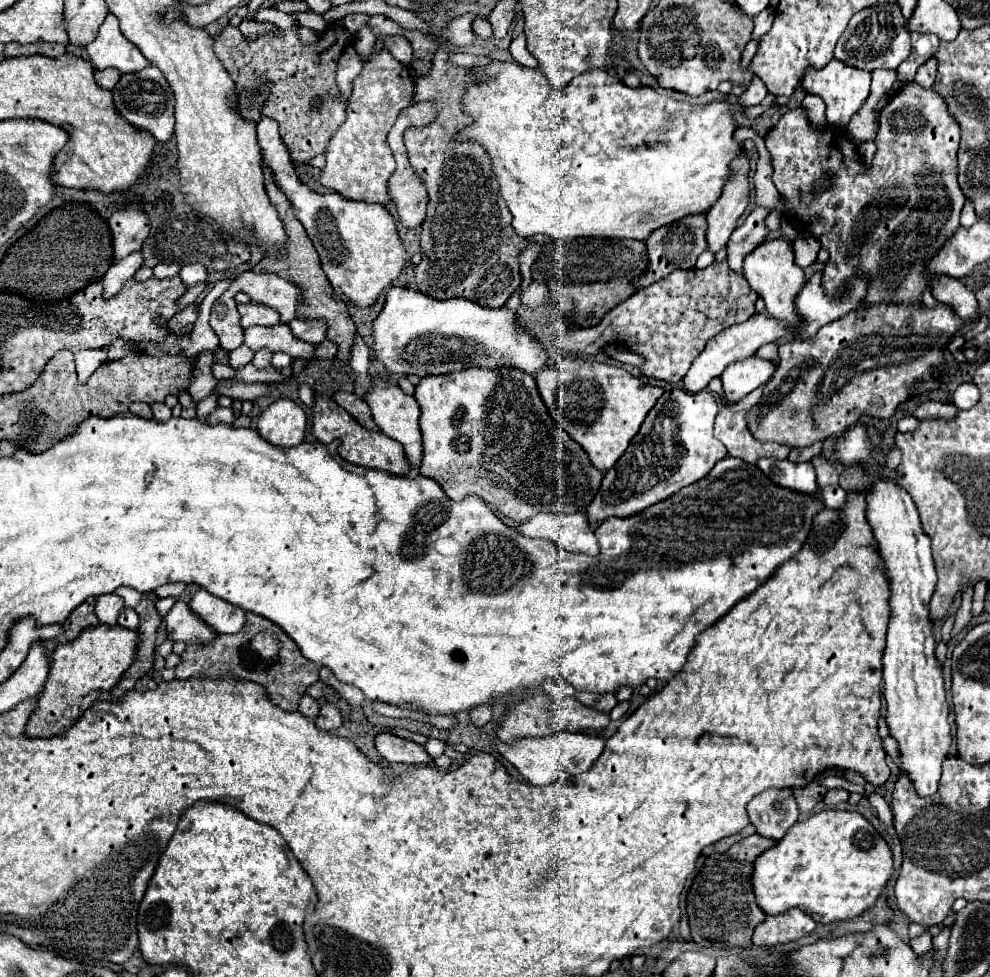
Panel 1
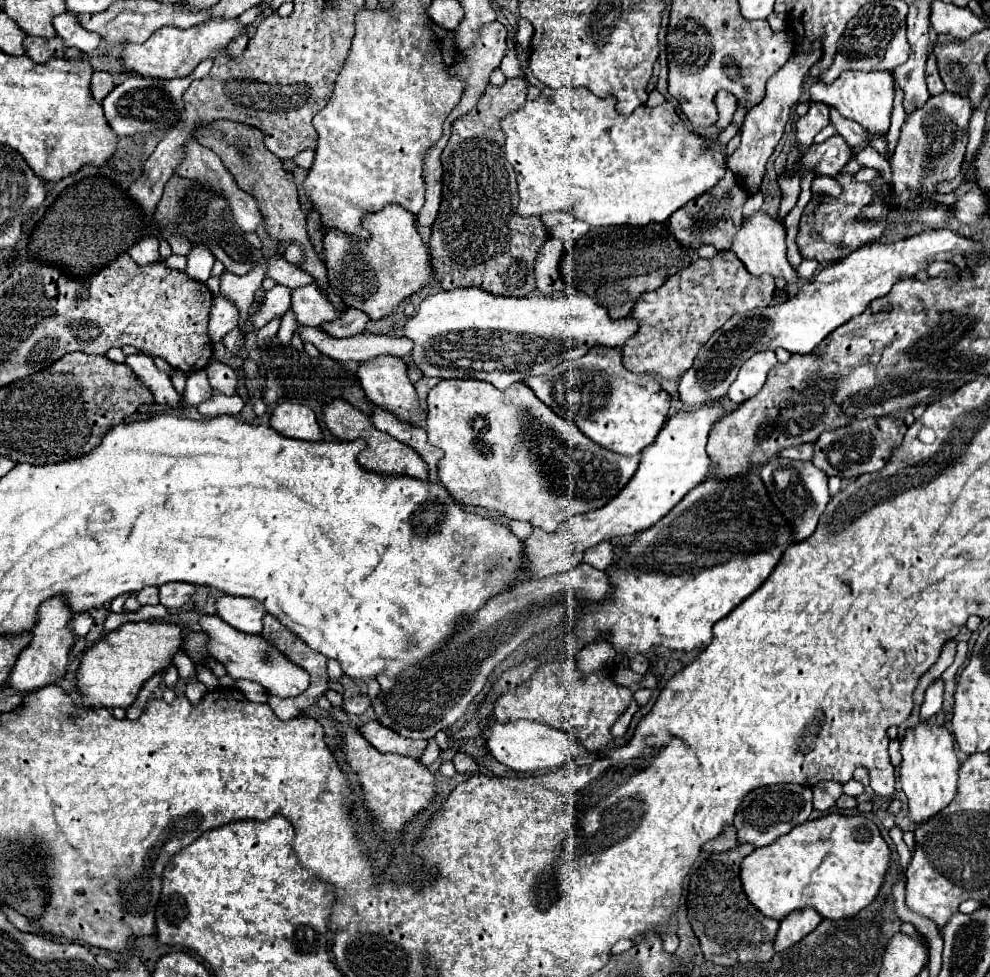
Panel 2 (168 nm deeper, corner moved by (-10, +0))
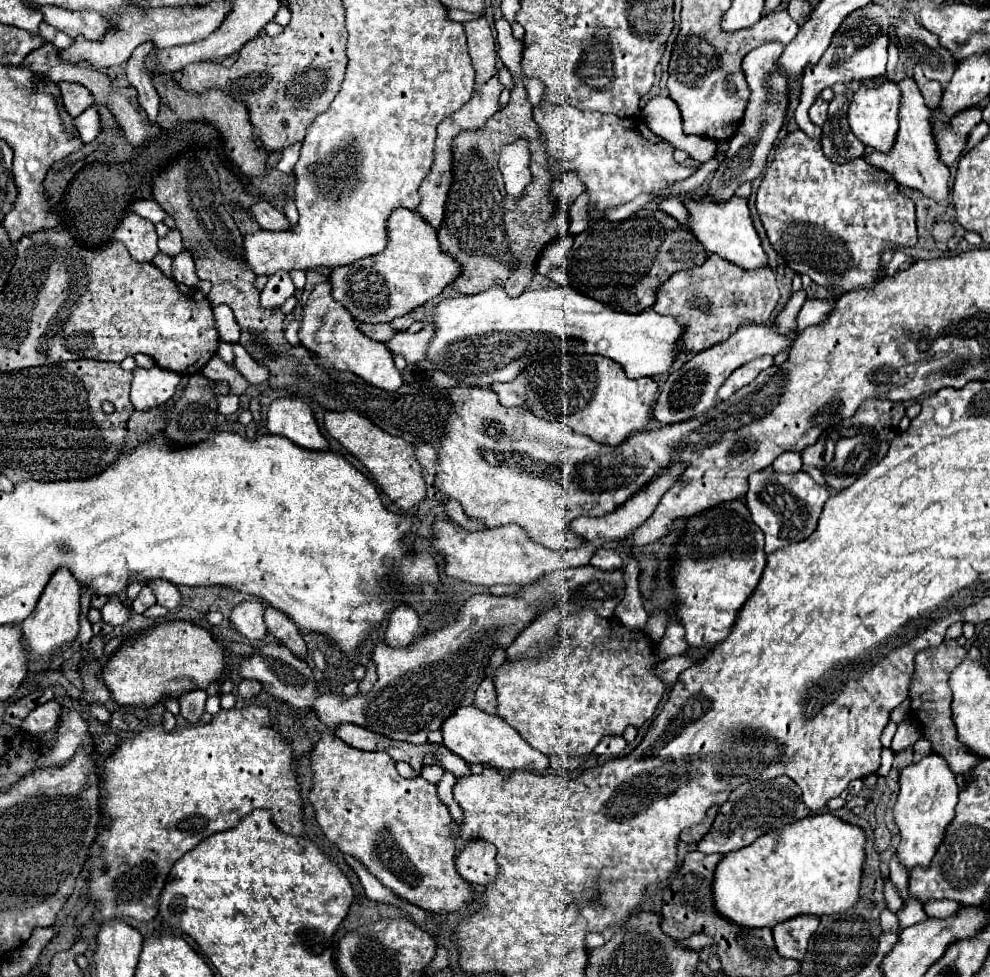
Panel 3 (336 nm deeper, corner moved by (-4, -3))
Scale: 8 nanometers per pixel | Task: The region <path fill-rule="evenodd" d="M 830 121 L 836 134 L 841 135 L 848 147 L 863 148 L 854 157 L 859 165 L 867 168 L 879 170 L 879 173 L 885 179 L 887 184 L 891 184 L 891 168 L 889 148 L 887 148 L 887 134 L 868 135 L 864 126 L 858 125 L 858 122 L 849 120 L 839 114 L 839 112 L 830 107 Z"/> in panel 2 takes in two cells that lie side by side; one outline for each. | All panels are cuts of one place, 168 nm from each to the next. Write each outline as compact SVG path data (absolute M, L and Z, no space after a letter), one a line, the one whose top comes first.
M830 107L830 121L836 134L841 135L848 147L852 148L875 148L878 154L886 161L890 161L889 148L887 148L887 134L868 135L864 126L858 125L858 122L849 120L839 114L839 112Z
M863 148L863 150L860 150L857 156L854 157L854 160L857 160L862 167L879 170L880 175L885 179L885 182L889 185L891 184L890 161L886 161L882 158L875 148Z

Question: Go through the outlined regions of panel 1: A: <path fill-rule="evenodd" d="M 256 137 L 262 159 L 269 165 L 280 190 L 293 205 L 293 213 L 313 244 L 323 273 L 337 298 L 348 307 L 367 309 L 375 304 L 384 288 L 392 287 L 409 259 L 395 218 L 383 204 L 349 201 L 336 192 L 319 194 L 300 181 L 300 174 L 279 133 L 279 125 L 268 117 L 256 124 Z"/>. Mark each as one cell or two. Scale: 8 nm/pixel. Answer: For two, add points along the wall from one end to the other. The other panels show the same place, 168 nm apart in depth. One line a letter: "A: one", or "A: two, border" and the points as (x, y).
A: one

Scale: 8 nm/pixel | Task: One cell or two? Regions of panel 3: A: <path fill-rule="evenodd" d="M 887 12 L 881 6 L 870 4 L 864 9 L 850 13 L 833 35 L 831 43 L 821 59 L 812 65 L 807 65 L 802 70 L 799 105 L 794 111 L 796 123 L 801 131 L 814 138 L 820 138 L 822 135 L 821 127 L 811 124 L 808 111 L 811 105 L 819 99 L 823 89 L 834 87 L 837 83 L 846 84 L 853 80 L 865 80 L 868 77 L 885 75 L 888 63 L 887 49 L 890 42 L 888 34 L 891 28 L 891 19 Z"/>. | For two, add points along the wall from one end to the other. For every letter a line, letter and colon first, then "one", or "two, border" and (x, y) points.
A: one

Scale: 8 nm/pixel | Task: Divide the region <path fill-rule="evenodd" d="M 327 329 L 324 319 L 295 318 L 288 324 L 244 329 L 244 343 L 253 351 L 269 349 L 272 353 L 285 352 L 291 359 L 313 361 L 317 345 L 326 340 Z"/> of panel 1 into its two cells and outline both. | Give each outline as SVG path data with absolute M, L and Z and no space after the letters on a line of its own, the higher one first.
M295 318L288 322L293 335L304 342L319 345L326 340L326 321L324 319Z
M283 323L274 326L251 326L244 329L244 343L253 351L269 349L272 353L285 352L291 356L291 359L313 361L316 357L317 345L295 337L290 326Z

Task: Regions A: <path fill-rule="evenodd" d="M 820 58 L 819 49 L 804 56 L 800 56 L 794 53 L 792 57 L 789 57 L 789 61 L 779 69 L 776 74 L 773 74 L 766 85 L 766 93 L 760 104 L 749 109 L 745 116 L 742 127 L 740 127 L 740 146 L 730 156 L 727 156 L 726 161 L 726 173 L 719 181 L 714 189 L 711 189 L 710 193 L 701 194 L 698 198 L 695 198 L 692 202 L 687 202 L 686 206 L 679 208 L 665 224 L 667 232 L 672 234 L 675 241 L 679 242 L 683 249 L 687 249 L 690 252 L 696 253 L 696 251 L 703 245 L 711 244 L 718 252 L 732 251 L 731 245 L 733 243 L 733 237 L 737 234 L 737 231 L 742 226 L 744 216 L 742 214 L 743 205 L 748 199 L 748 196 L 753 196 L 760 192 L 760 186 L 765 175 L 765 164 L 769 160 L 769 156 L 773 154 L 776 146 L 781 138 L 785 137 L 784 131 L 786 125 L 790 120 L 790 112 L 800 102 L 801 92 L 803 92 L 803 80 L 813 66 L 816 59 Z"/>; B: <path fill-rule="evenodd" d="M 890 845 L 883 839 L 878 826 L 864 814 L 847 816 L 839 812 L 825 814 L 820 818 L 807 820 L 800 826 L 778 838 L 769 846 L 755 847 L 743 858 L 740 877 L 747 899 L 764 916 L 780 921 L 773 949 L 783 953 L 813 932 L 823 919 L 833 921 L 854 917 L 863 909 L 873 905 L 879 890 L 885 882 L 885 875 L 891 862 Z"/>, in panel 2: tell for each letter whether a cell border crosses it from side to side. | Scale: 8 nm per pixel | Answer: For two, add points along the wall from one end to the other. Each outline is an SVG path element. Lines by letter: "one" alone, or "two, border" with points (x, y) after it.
A: two, border (726, 169), (732, 173), (748, 195)
B: two, border (824, 918), (812, 907), (803, 907), (787, 913), (780, 921)

